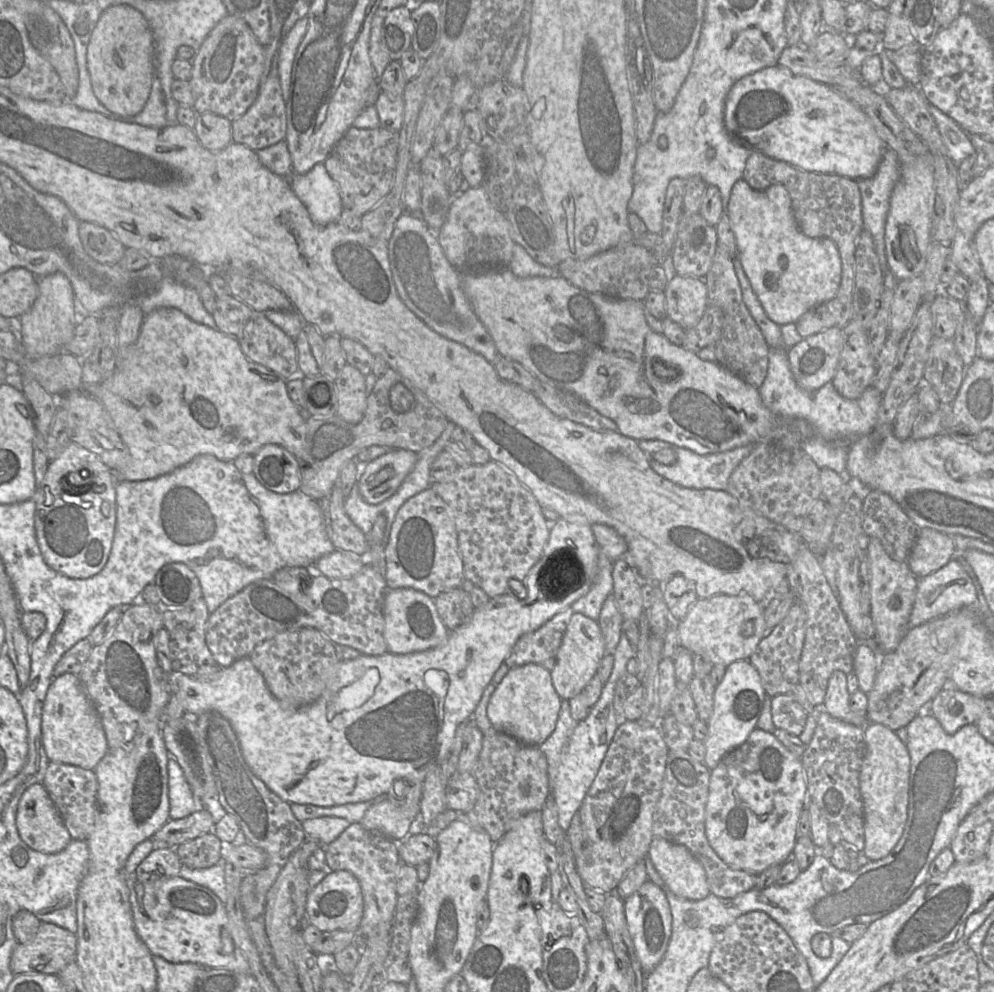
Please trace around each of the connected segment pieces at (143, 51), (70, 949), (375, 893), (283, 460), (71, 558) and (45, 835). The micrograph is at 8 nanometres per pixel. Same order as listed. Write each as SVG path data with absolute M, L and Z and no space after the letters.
M127 4L110 6L104 10L88 44L87 67L93 92L107 110L120 118L139 114L156 77L154 38L143 14Z
M41 922L35 937L28 943L18 943L10 958L10 969L19 974L56 974L75 961L76 934Z
M360 822L351 823L332 843L325 847L327 869L347 870L359 881L363 896L363 916L359 933L367 939L377 931L392 931L398 899L396 877L402 861L398 842L364 828Z
M266 444L254 454L253 474L265 488L279 494L297 491L301 485L297 459L277 444Z
M70 442L63 452L49 463L43 481L34 494L34 525L44 561L53 570L74 579L98 574L106 565L116 526L116 474L96 454Z
M42 783L30 785L21 795L16 825L22 840L32 849L43 853L62 851L72 840L64 821Z

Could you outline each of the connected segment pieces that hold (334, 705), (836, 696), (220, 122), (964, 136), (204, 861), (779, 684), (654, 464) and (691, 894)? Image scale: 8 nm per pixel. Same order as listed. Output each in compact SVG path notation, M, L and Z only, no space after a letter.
M370 670L350 685L342 688L328 704L326 718L330 720L340 712L362 706L373 695L379 681L379 673L376 670Z
M840 670L832 673L824 699L824 711L846 723L865 727L869 724L867 714L856 713L850 708L850 694L847 689L847 674Z
M211 112L197 114L193 130L200 144L210 151L223 150L232 142L232 122Z
M928 104L928 110L956 167L976 153L968 134L954 120L932 104Z
M211 831L176 847L182 865L193 869L209 868L224 859L224 844Z
M796 601L783 620L768 630L748 659L758 671L762 686L770 697L789 693L799 683L799 661L806 635L806 622L807 613L802 604Z
M641 440L638 442L640 448L648 455L650 455L650 457L652 454L661 449L673 448L675 450L677 459L674 464L665 465L652 458L650 459L651 468L660 476L684 488L714 490L727 489L728 480L731 474L739 465L739 463L751 453L753 447L755 446L745 445L721 453L700 455L691 451L690 449L679 447L662 440Z
M654 836L648 856L676 896L701 900L710 894L703 866L685 846Z

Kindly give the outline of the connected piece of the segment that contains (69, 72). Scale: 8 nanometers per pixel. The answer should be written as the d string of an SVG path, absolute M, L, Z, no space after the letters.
M47 1L40 2L37 9L27 15L26 28L32 45L55 68L64 86L66 97L71 100L78 90L79 70L76 62L74 41L67 26Z

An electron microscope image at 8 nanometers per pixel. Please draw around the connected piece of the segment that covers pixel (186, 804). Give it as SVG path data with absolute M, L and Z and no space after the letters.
M174 757L168 758L168 796L170 819L181 819L200 809L182 768Z

